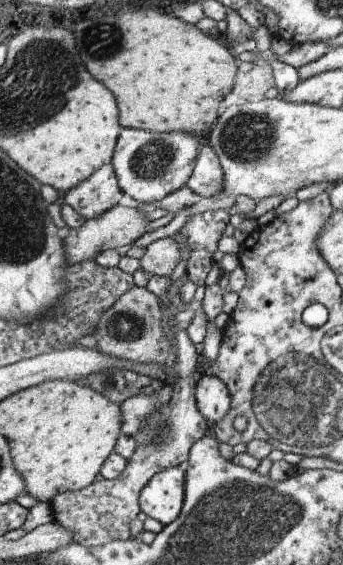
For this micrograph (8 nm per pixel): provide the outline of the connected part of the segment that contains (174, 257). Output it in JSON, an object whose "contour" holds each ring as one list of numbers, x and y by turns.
{"contour":[[167,237,164,239,158,239,147,246,146,251,142,258,140,258,141,268,148,275,151,276,170,276,176,268,176,264,180,262,181,252,180,245,176,242,174,237]]}

